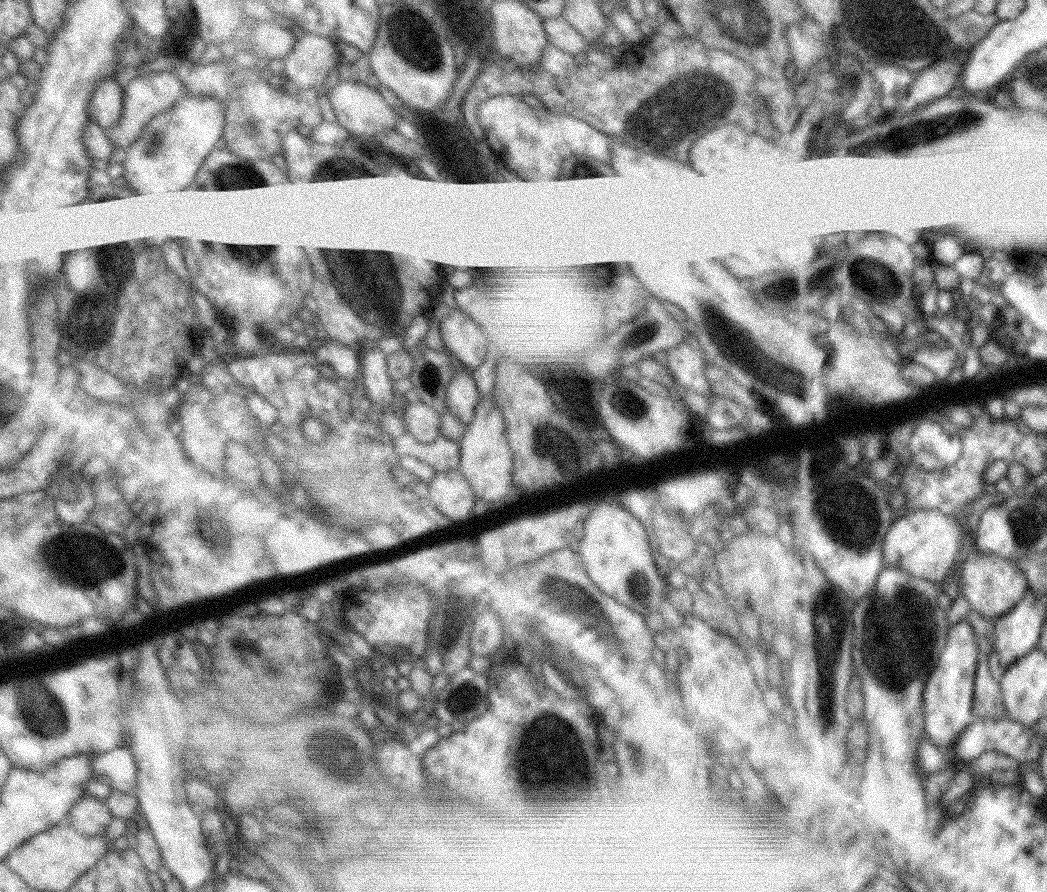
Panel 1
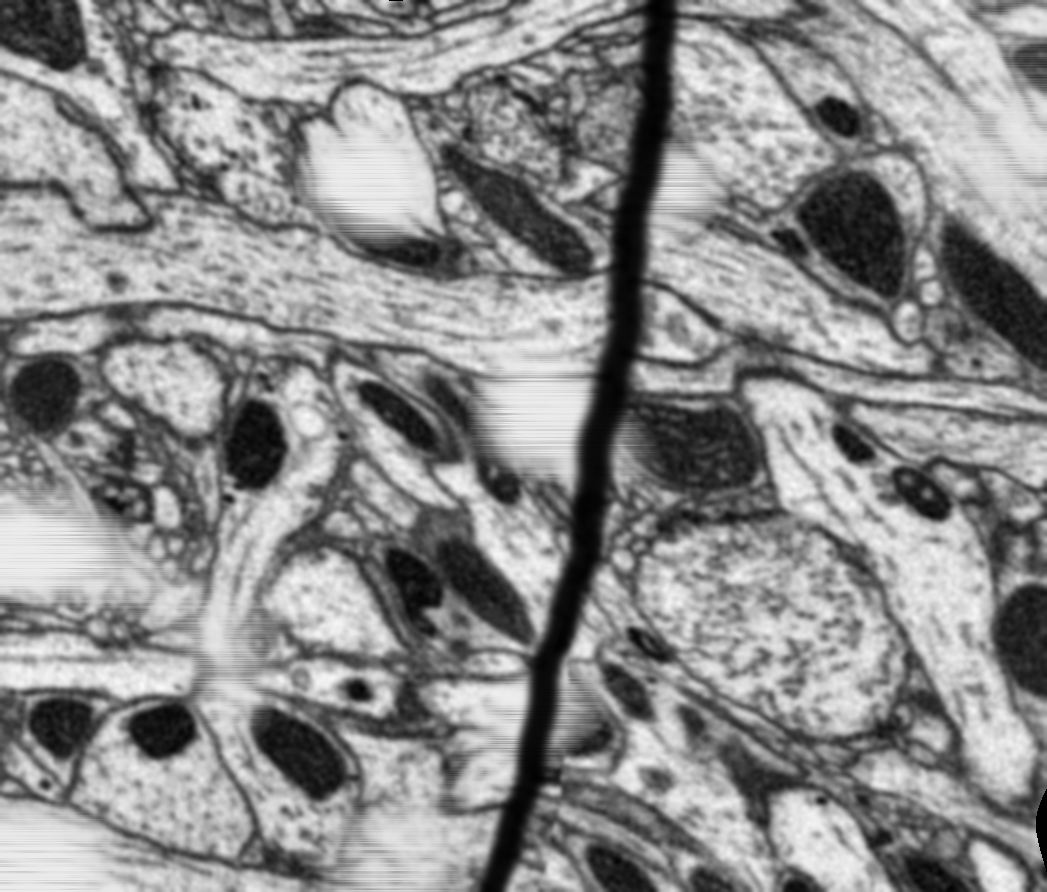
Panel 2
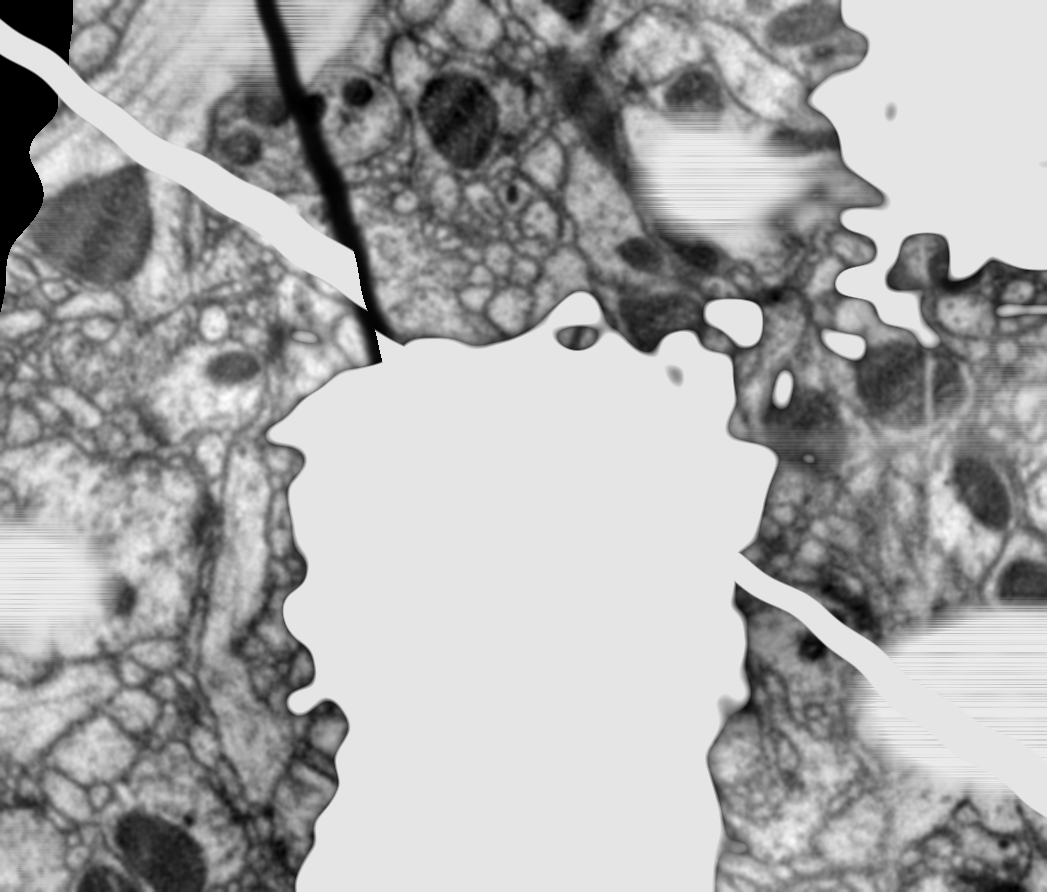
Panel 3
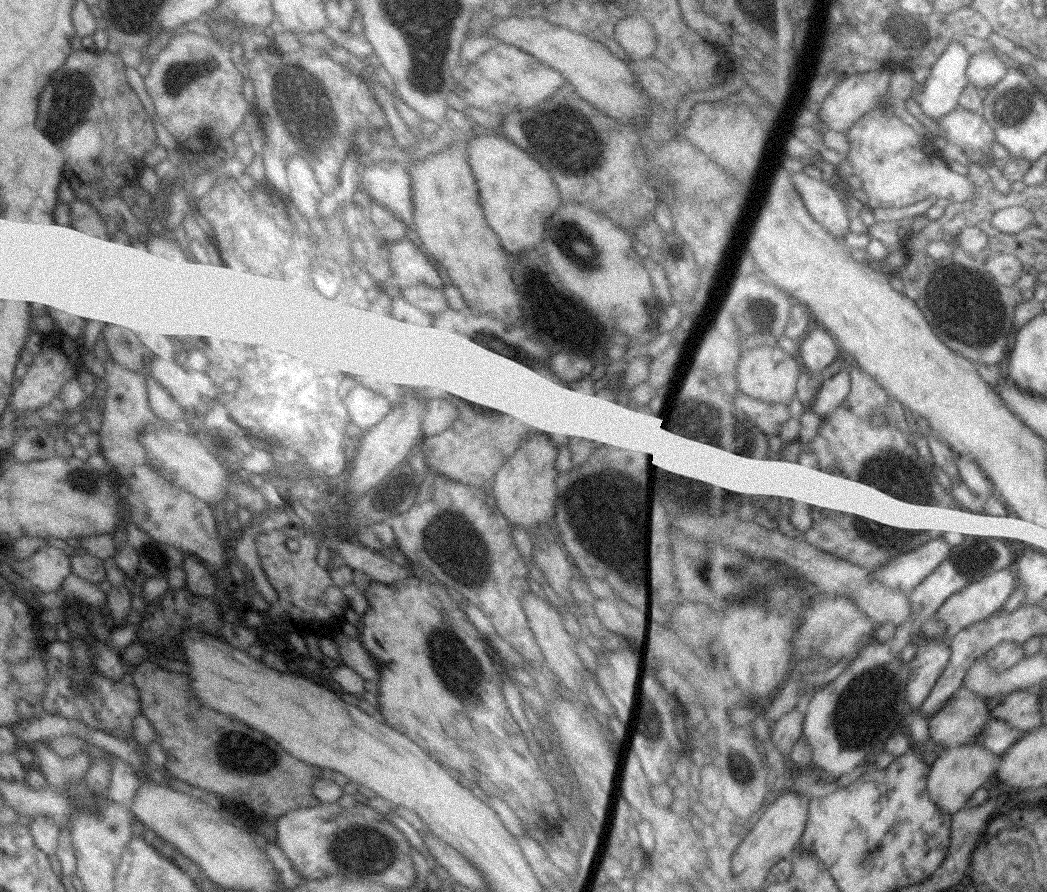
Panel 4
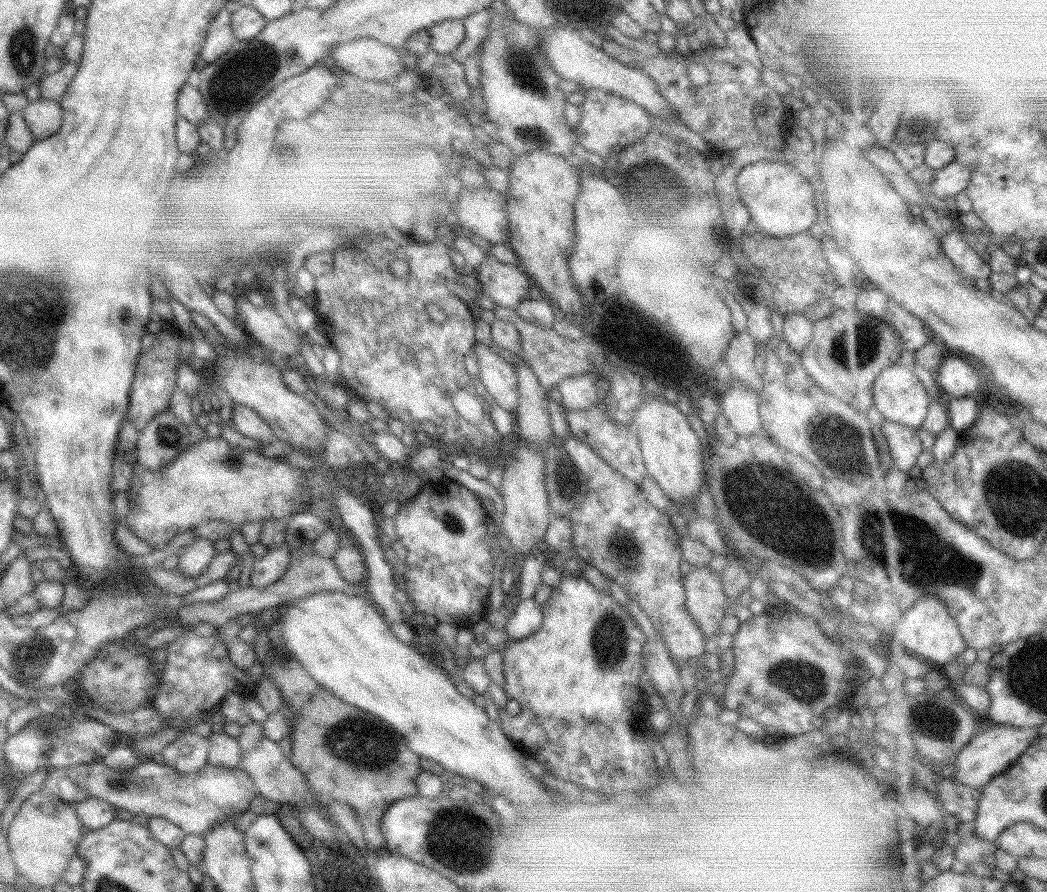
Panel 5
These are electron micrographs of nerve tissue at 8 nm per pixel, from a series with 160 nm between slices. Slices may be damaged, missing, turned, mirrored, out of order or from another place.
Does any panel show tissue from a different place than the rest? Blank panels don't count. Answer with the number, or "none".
2

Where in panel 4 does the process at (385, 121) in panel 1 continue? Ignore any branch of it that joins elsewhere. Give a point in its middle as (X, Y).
(294, 4)

